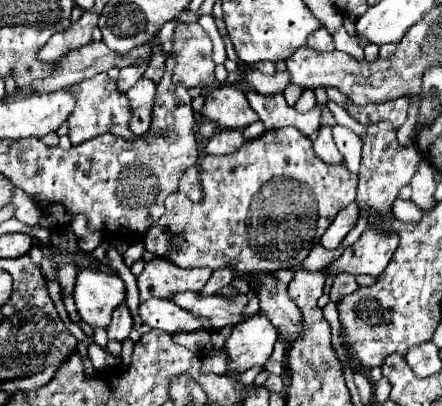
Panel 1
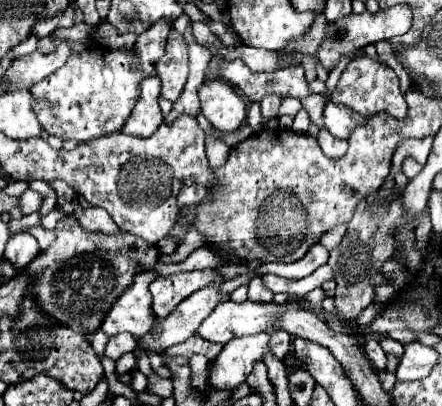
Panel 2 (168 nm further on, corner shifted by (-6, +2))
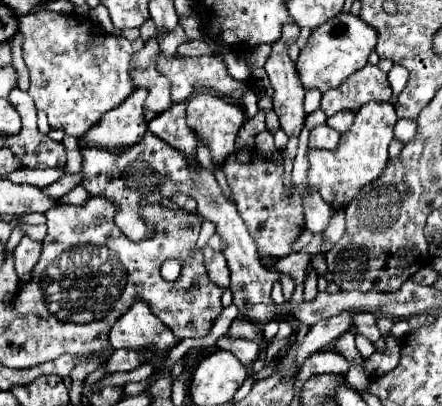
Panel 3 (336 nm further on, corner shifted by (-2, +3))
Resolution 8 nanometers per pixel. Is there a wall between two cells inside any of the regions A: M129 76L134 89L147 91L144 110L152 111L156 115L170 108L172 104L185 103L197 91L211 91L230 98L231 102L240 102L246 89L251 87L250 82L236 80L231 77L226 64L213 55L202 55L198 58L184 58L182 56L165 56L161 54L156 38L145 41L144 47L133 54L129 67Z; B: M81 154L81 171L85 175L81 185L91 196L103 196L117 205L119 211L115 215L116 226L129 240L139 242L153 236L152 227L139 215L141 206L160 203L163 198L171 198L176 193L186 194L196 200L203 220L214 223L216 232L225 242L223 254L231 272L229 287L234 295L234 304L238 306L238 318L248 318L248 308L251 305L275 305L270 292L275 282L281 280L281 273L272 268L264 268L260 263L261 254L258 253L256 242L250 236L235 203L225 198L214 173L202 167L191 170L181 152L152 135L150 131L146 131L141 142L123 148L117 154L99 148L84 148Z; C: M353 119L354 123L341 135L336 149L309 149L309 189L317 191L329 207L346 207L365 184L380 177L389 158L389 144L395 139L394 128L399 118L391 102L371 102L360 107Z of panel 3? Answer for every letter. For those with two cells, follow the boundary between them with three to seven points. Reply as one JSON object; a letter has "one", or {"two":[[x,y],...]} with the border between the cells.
{"A":{"two":[[161,54],[156,59],[156,69],[168,81],[170,99],[173,103]]},"B":"one","C":"one"}

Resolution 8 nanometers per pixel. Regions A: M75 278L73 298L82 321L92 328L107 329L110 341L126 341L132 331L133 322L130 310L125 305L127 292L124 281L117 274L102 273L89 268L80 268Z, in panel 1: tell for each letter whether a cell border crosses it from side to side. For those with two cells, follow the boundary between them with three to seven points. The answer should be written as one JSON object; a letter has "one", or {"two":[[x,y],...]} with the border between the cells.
{"A":{"two":[[124,304],[121,304],[112,313],[107,328]]}}

